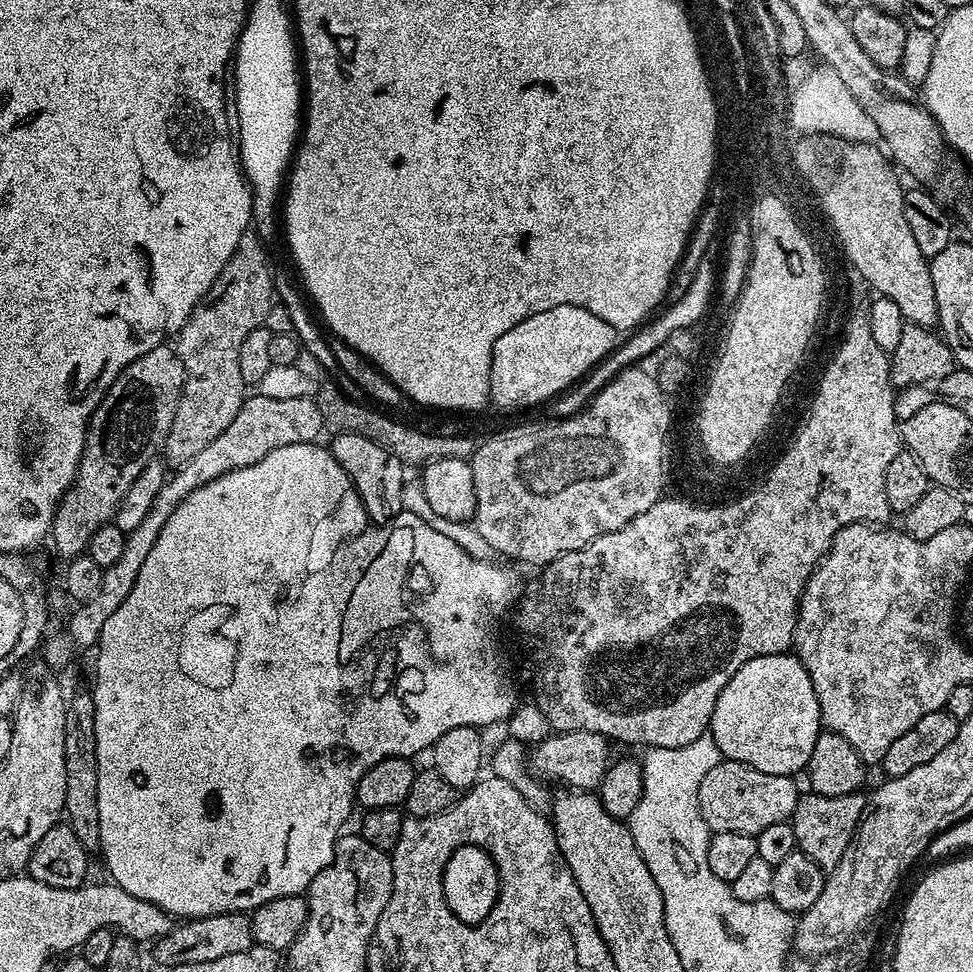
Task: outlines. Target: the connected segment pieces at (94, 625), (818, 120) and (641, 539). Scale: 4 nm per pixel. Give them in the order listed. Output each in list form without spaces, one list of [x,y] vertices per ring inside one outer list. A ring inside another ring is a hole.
[[[257,394],[249,395],[245,399],[242,410],[238,410],[238,414],[234,414],[234,422],[230,422],[230,426],[226,426],[226,430],[222,430],[222,434],[218,434],[218,438],[214,438],[214,442],[210,442],[210,446],[205,446],[199,454],[194,454],[194,458],[190,458],[190,462],[179,465],[173,471],[176,473],[173,476],[171,473],[165,479],[162,490],[158,492],[158,498],[152,504],[146,518],[142,518],[142,522],[138,522],[138,526],[134,526],[134,530],[125,535],[122,554],[119,555],[118,560],[109,568],[104,569],[102,584],[98,586],[98,592],[94,594],[94,598],[81,603],[77,607],[80,609],[69,618],[68,636],[50,637],[51,635],[49,635],[43,641],[44,660],[49,664],[45,665],[52,670],[64,668],[75,656],[76,648],[92,650],[97,647],[102,626],[106,626],[106,618],[110,618],[110,614],[114,614],[114,610],[118,610],[118,606],[122,606],[126,594],[130,594],[130,590],[138,578],[138,570],[142,570],[142,562],[146,562],[146,554],[150,554],[150,550],[154,550],[154,542],[158,538],[162,526],[166,526],[170,514],[174,514],[174,510],[191,492],[198,490],[198,486],[209,484],[214,478],[227,472],[233,472],[236,468],[250,466],[254,462],[266,458],[266,454],[270,454],[270,450],[319,441],[321,439],[320,431],[325,431],[325,428],[322,410],[318,410],[316,401],[311,396],[272,398]]]
[[[827,66],[813,67],[797,83],[790,93],[787,123],[796,132],[822,132],[837,140],[847,140],[856,144],[876,144],[880,140],[878,126],[874,126],[874,118],[854,102],[854,94],[846,90],[846,82],[834,74]]]
[[[865,315],[856,316],[856,319],[852,320],[852,324],[849,324],[849,330],[840,336],[834,351],[831,353],[831,360],[824,366],[824,372],[821,373],[819,383],[816,384],[814,395],[810,400],[812,409],[809,410],[808,417],[803,417],[802,420],[804,431],[800,433],[795,447],[792,447],[792,451],[788,452],[788,460],[784,460],[784,464],[780,464],[780,468],[776,468],[776,476],[772,476],[772,480],[768,480],[768,488],[764,488],[764,492],[756,492],[756,496],[752,496],[752,500],[744,500],[744,504],[732,504],[732,508],[716,508],[716,512],[704,512],[704,508],[688,508],[688,504],[659,503],[656,506],[650,506],[650,510],[646,510],[646,514],[638,514],[638,518],[626,522],[626,526],[622,526],[622,530],[614,530],[610,534],[602,534],[598,538],[594,538],[594,542],[590,542],[582,550],[574,550],[570,554],[560,556],[554,562],[543,565],[537,571],[540,573],[529,584],[527,581],[523,585],[522,595],[514,605],[516,628],[524,635],[524,640],[528,643],[529,650],[532,651],[532,668],[536,671],[532,676],[532,688],[536,691],[534,703],[536,707],[542,710],[544,717],[548,719],[549,729],[556,732],[597,732],[607,736],[609,741],[616,742],[616,740],[621,740],[624,744],[644,744],[643,747],[645,749],[690,746],[690,742],[698,742],[698,738],[702,738],[709,731],[712,715],[714,714],[714,706],[718,702],[718,694],[722,694],[726,682],[730,682],[730,678],[734,678],[734,674],[738,670],[742,670],[742,666],[746,666],[746,662],[750,662],[759,656],[778,656],[787,653],[793,647],[796,635],[796,609],[800,607],[800,595],[804,592],[804,587],[810,578],[810,574],[814,571],[817,564],[824,559],[824,554],[828,551],[829,546],[832,545],[832,540],[838,534],[838,530],[842,530],[851,524],[884,522],[884,519],[890,516],[890,509],[886,502],[886,466],[890,466],[890,462],[894,462],[896,455],[901,452],[902,441],[900,431],[896,425],[896,415],[894,414],[896,402],[894,399],[894,385],[888,373],[889,363],[889,353],[884,352],[882,346],[878,346],[878,342],[874,342],[874,334],[870,334],[868,317]]]

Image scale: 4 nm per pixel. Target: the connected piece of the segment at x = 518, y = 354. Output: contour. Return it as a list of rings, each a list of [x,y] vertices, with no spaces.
[[[556,308],[556,312],[544,312],[544,316],[536,316],[536,320],[527,316],[494,344],[491,354],[491,403],[504,410],[518,410],[540,404],[551,396],[559,397],[583,380],[599,363],[596,359],[596,316],[576,312],[576,308]]]

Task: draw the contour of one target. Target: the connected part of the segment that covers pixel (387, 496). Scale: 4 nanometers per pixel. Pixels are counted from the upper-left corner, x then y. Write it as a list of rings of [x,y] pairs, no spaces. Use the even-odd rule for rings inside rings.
[[[338,432],[331,437],[330,451],[338,466],[346,470],[346,474],[352,479],[352,485],[356,487],[356,493],[360,496],[360,502],[364,505],[364,515],[370,521],[387,525],[401,515],[403,509],[403,488],[406,483],[405,465],[400,463],[394,454],[382,450],[378,442],[370,442],[370,438],[362,438],[362,434],[350,434]]]

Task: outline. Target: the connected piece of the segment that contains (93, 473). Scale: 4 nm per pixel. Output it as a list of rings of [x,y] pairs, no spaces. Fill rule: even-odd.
[[[167,343],[158,345],[150,354],[142,354],[110,386],[110,390],[102,398],[102,402],[88,419],[88,433],[84,436],[84,453],[76,471],[76,480],[64,493],[56,513],[52,515],[50,541],[56,552],[63,558],[81,555],[87,549],[94,530],[109,523],[115,517],[120,501],[132,489],[134,482],[146,470],[151,460],[157,459],[164,439],[168,436],[170,426],[174,422],[174,414],[180,405],[180,395],[184,392],[184,367],[182,358],[175,347]]]

